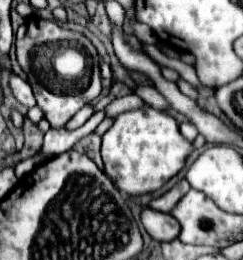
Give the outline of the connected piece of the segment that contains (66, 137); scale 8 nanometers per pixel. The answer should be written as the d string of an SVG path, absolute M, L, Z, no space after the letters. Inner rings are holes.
M104 110L94 112L92 118L86 122L86 126L80 126L78 130L68 130L68 128L64 128L64 126L58 128L58 130L50 128L50 130L46 132L46 136L44 136L44 144L42 144L40 152L34 154L34 156L28 158L28 160L22 160L20 164L16 164L16 174L18 174L18 176L24 176L24 174L28 174L34 166L38 166L40 162L44 162L44 160L48 160L48 158L52 158L52 156L56 156L56 154L62 154L62 152L66 152L66 150L72 150L74 144L76 144L80 138L84 138L86 134L94 132L94 128L96 128L102 120L104 120Z

